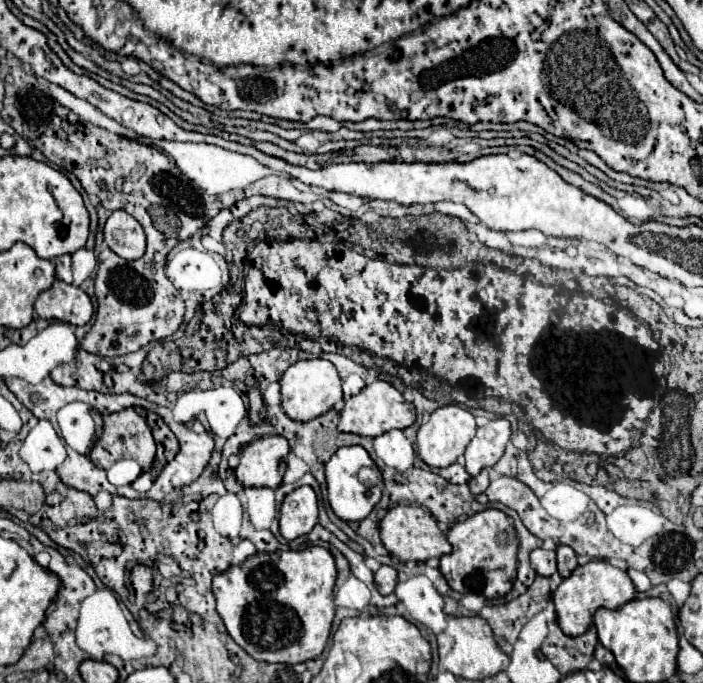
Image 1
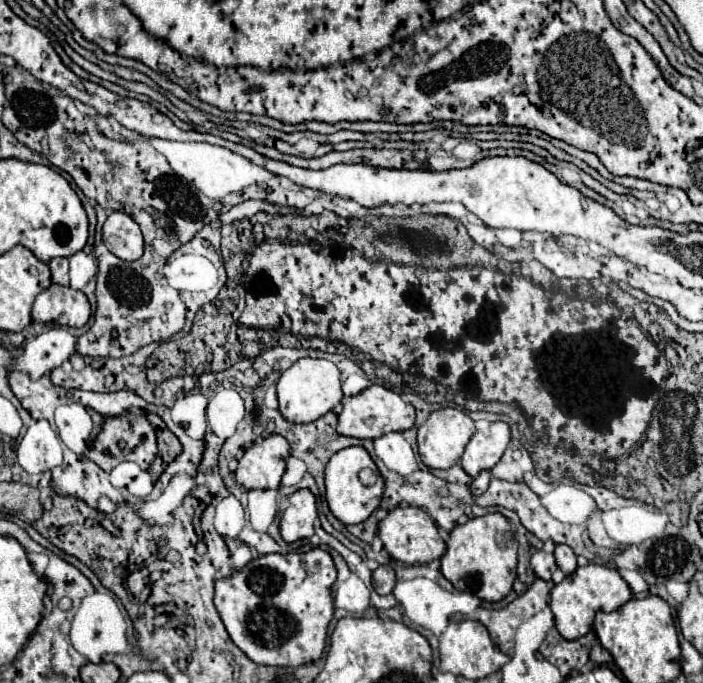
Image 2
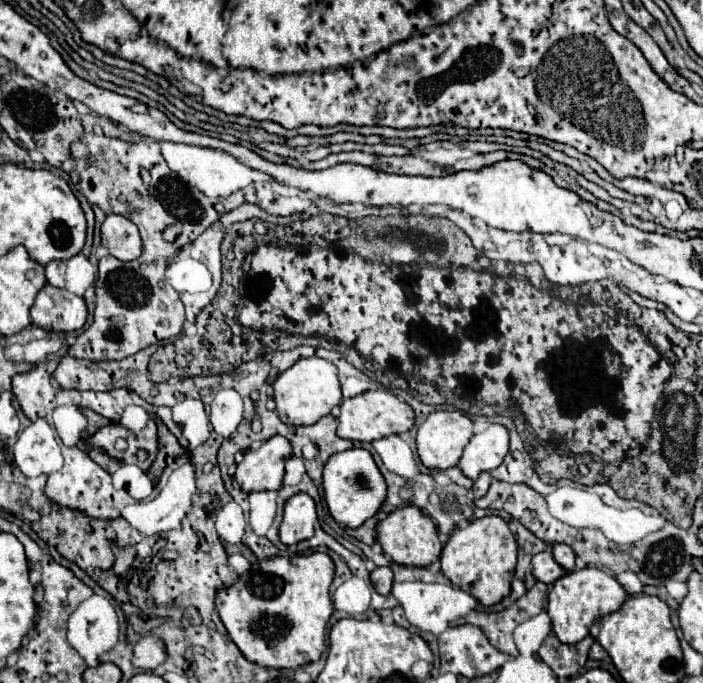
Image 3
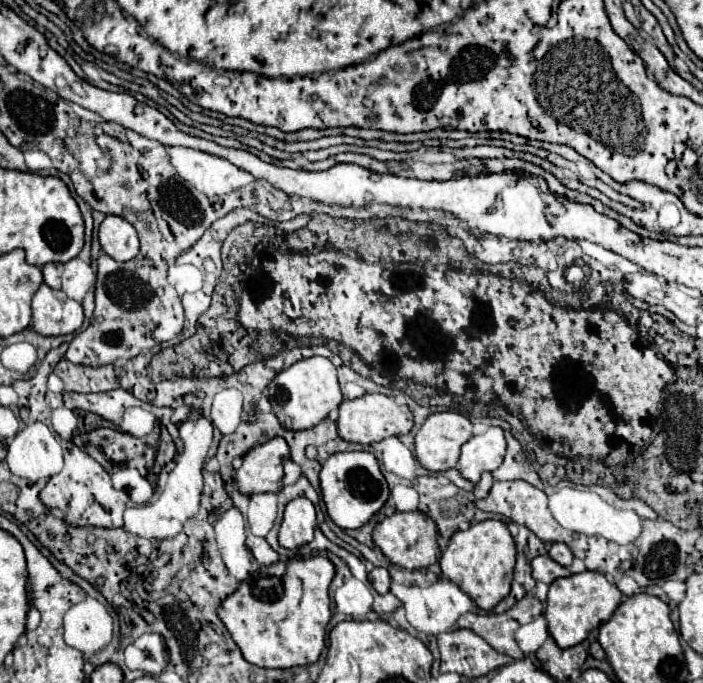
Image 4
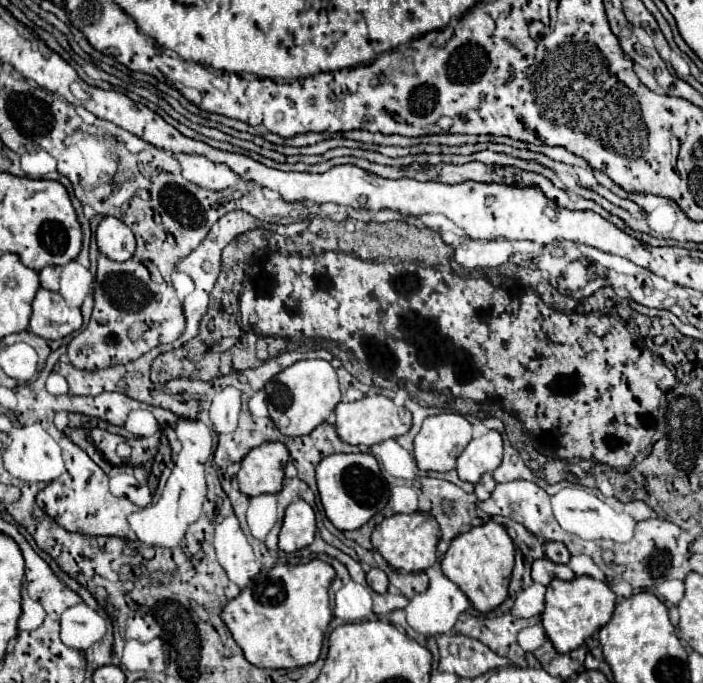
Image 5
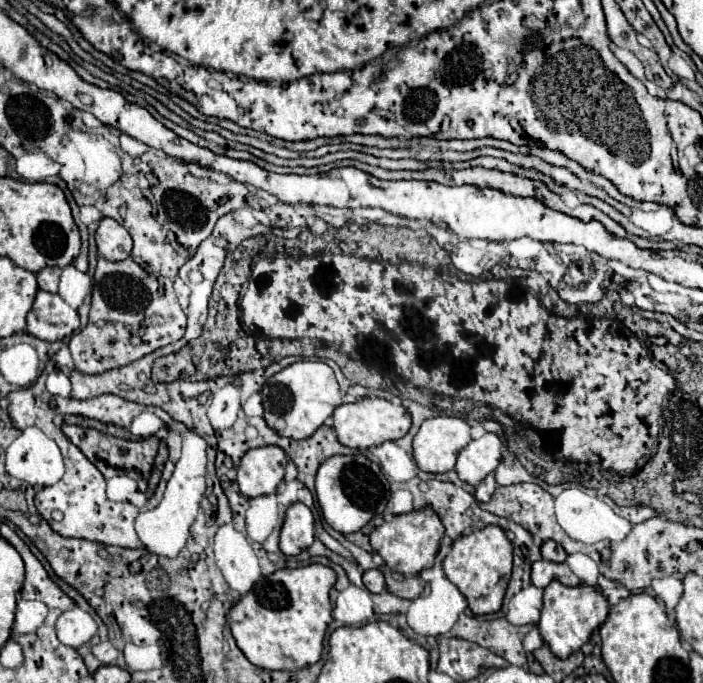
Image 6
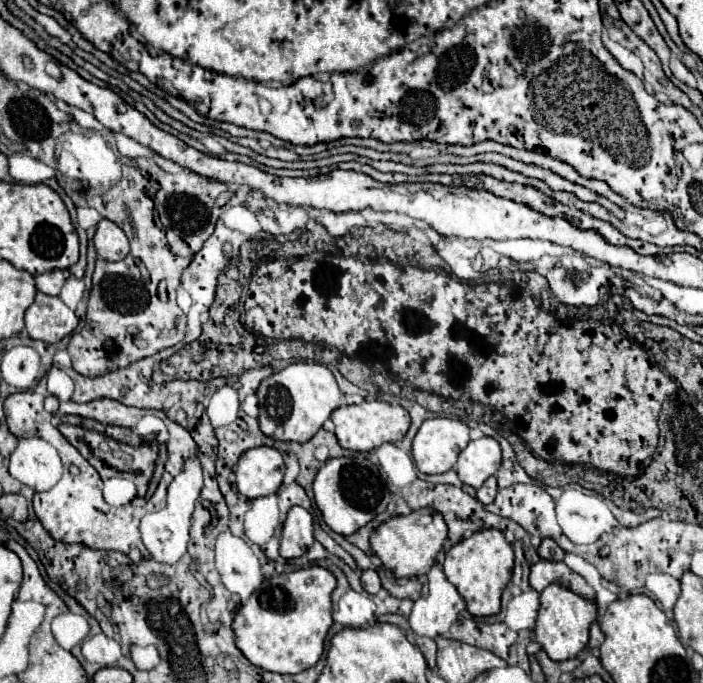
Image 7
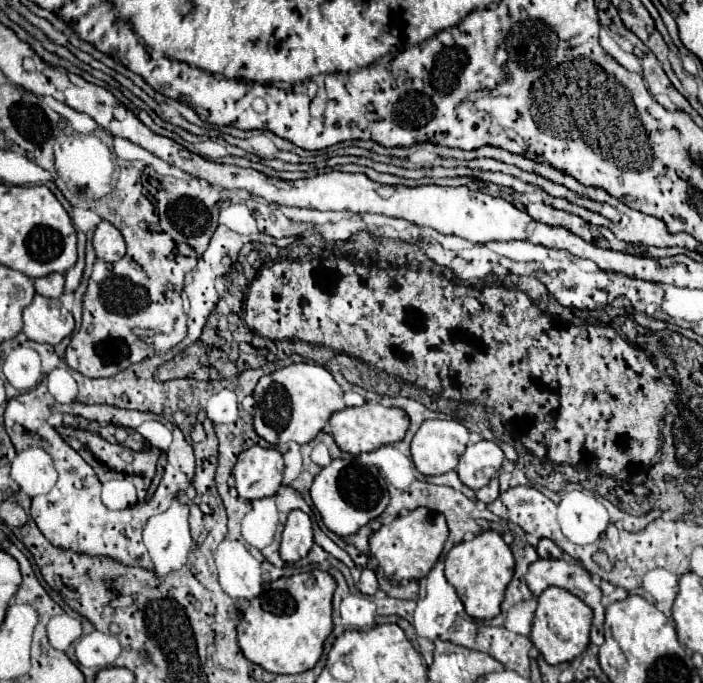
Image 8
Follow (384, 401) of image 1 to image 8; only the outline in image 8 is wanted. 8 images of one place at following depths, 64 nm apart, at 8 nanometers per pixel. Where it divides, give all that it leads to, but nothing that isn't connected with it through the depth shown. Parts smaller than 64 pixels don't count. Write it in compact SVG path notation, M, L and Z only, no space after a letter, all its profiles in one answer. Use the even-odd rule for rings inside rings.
M362 404L358 408L344 408L340 412L334 412L330 418L332 434L340 450L350 452L354 456L362 452L372 452L384 444L394 444L404 438L410 420L406 420L406 412L394 406L382 406L382 404Z

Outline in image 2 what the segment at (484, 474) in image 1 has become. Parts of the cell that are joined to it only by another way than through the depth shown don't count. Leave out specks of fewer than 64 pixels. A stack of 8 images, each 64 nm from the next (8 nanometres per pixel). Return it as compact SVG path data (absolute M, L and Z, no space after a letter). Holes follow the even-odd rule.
M484 470L478 478L474 478L474 482L470 484L470 490L472 490L472 494L474 494L474 496L480 496L480 494L484 494L484 492L486 492L488 484L490 484L490 472L486 472L486 470Z

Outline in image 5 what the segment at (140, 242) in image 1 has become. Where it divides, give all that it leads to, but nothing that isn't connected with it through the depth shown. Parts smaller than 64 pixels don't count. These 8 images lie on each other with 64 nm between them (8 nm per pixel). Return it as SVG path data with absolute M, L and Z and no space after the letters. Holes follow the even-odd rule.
M106 216L98 228L96 228L96 242L104 256L110 260L130 260L136 250L136 238L134 232L118 218Z

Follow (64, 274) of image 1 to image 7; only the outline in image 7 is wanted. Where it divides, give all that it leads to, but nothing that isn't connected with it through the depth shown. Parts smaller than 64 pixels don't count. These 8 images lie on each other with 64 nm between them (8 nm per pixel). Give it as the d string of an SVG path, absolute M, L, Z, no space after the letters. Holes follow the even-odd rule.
M50 270L50 272L36 276L36 288L44 294L50 294L50 296L58 296L62 282L64 282L62 270Z

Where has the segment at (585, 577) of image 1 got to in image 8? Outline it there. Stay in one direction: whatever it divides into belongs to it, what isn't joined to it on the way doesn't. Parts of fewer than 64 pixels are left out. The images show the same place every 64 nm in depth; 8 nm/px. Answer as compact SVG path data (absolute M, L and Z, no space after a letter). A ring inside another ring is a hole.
M550 586L538 596L538 608L536 608L530 640L540 650L540 654L544 656L544 660L548 664L570 662L586 650L586 646L590 642L590 624L592 624L592 608L590 606L586 606L572 592Z

